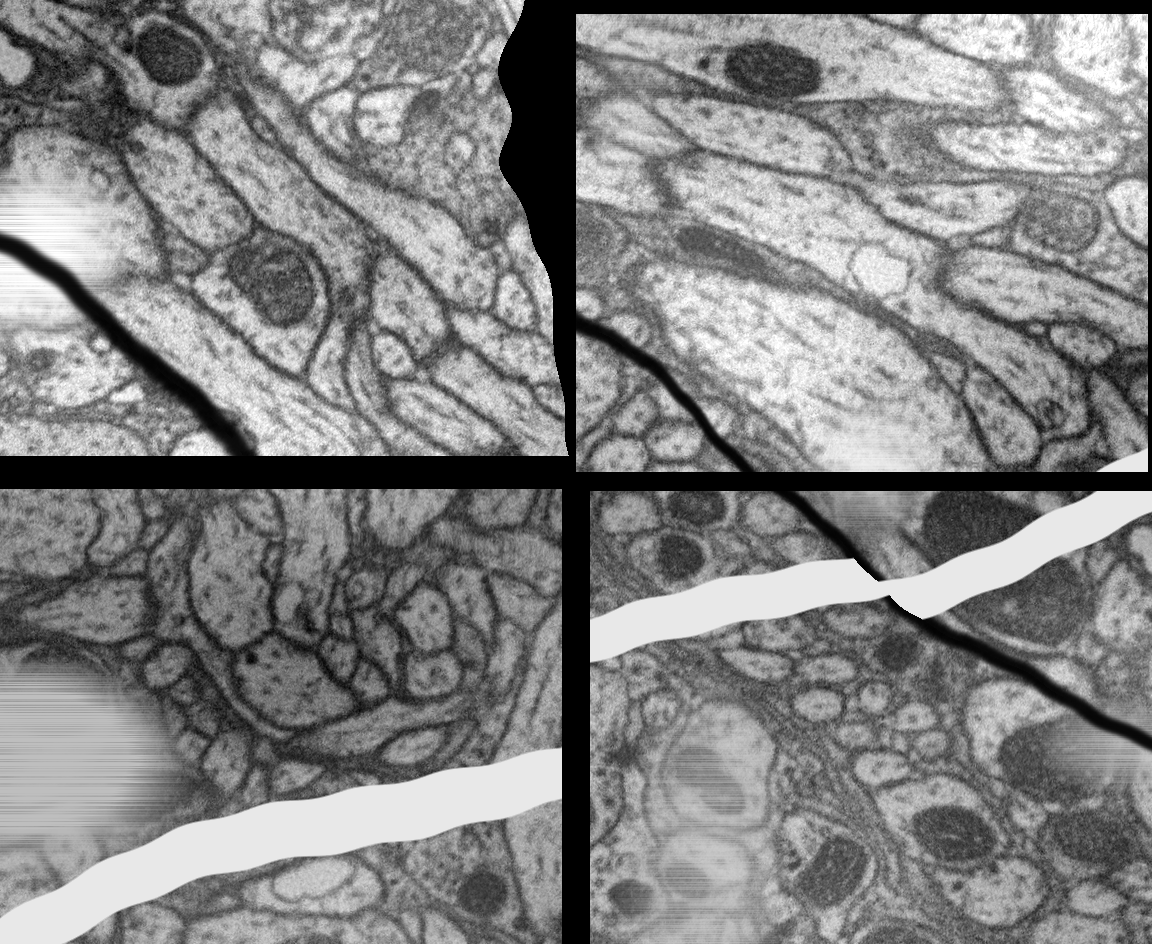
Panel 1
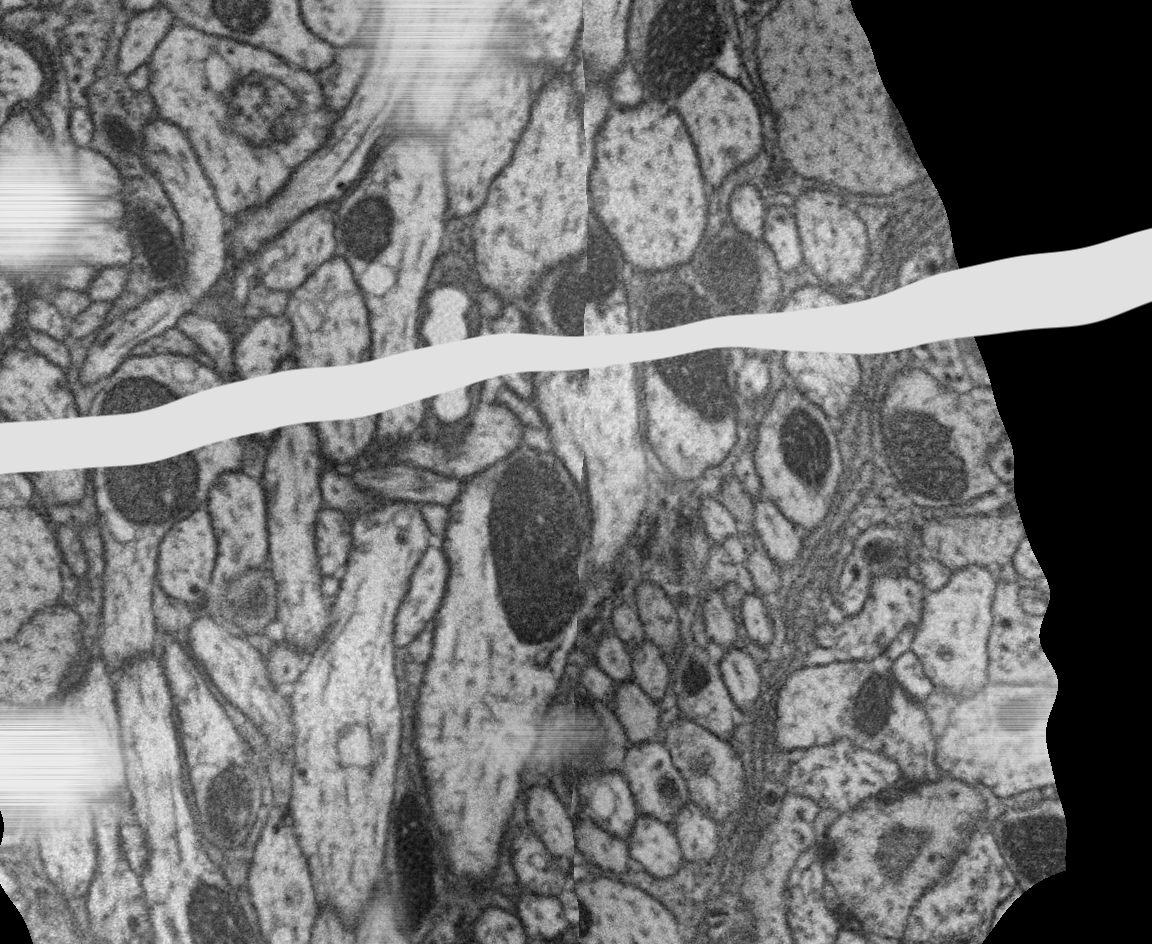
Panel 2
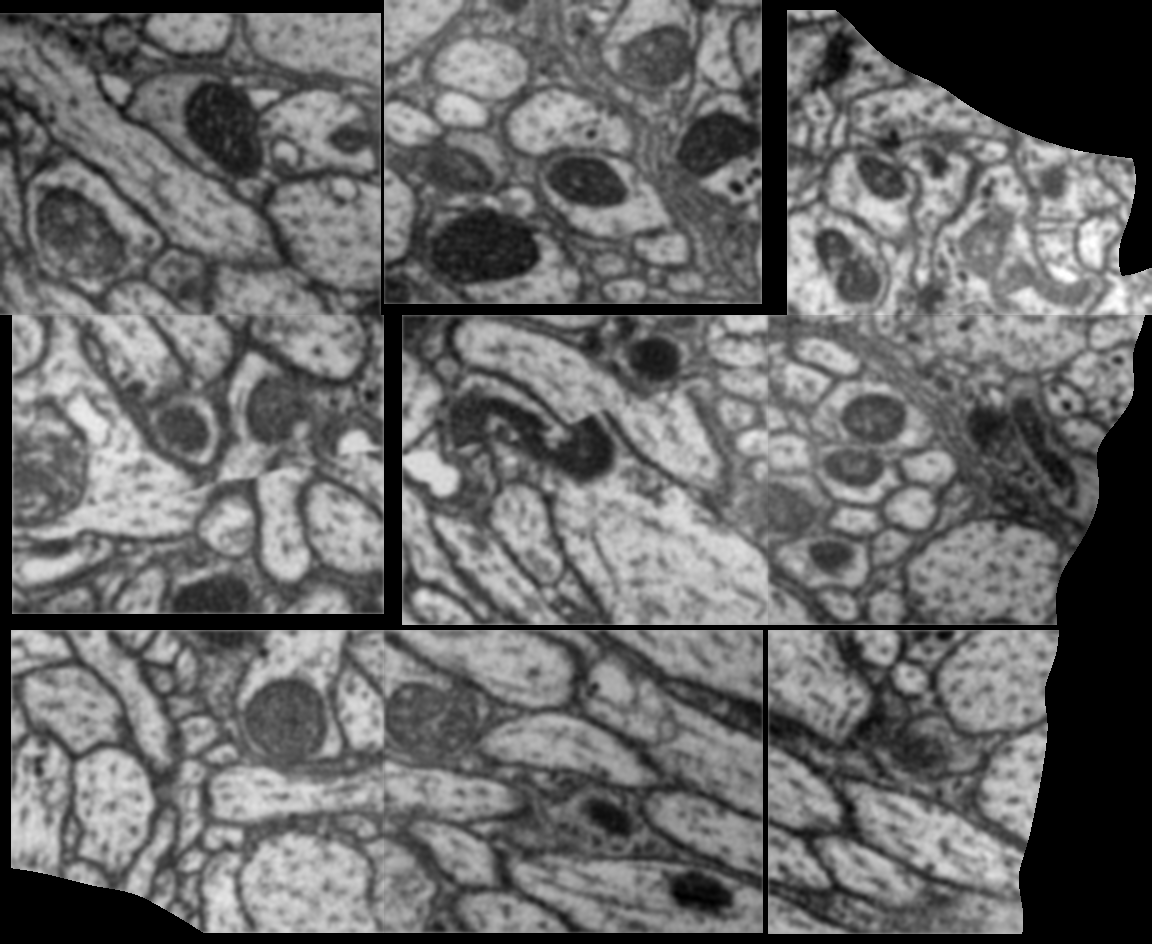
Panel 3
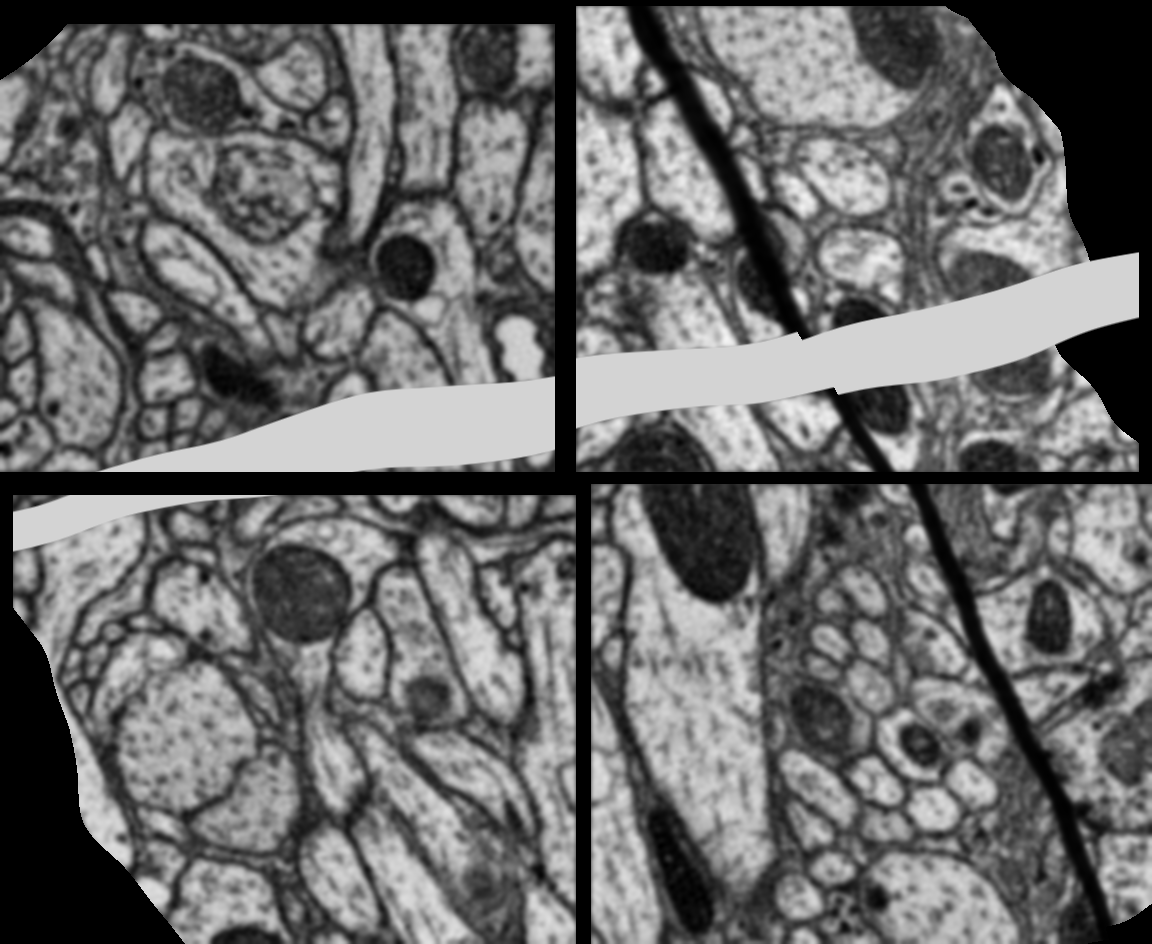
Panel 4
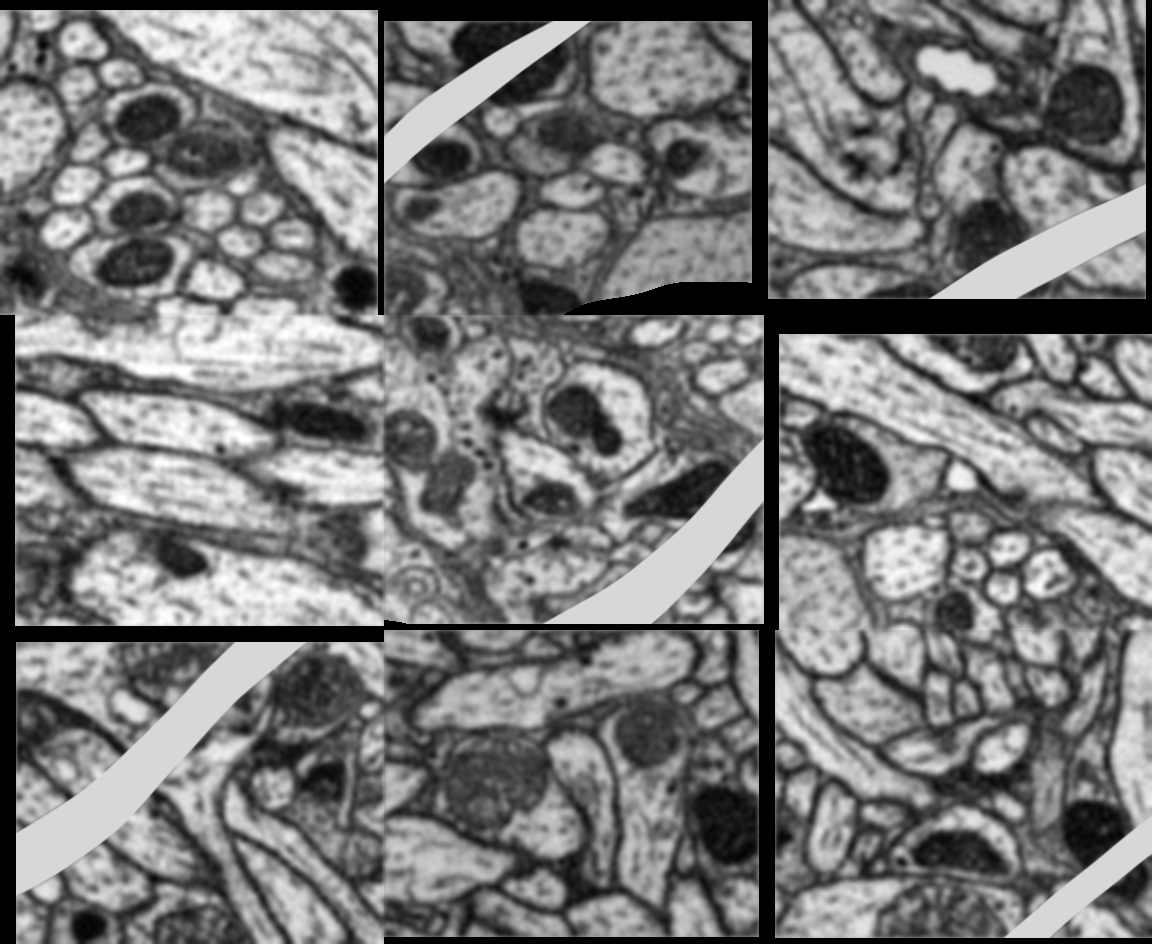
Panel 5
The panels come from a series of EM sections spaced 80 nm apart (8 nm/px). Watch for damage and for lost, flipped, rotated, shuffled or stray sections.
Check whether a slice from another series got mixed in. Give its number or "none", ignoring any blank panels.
none

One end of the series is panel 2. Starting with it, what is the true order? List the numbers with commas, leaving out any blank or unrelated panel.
2, 4, 1, 3, 5

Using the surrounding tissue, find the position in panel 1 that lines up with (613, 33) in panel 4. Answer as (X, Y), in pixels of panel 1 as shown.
(187, 351)

